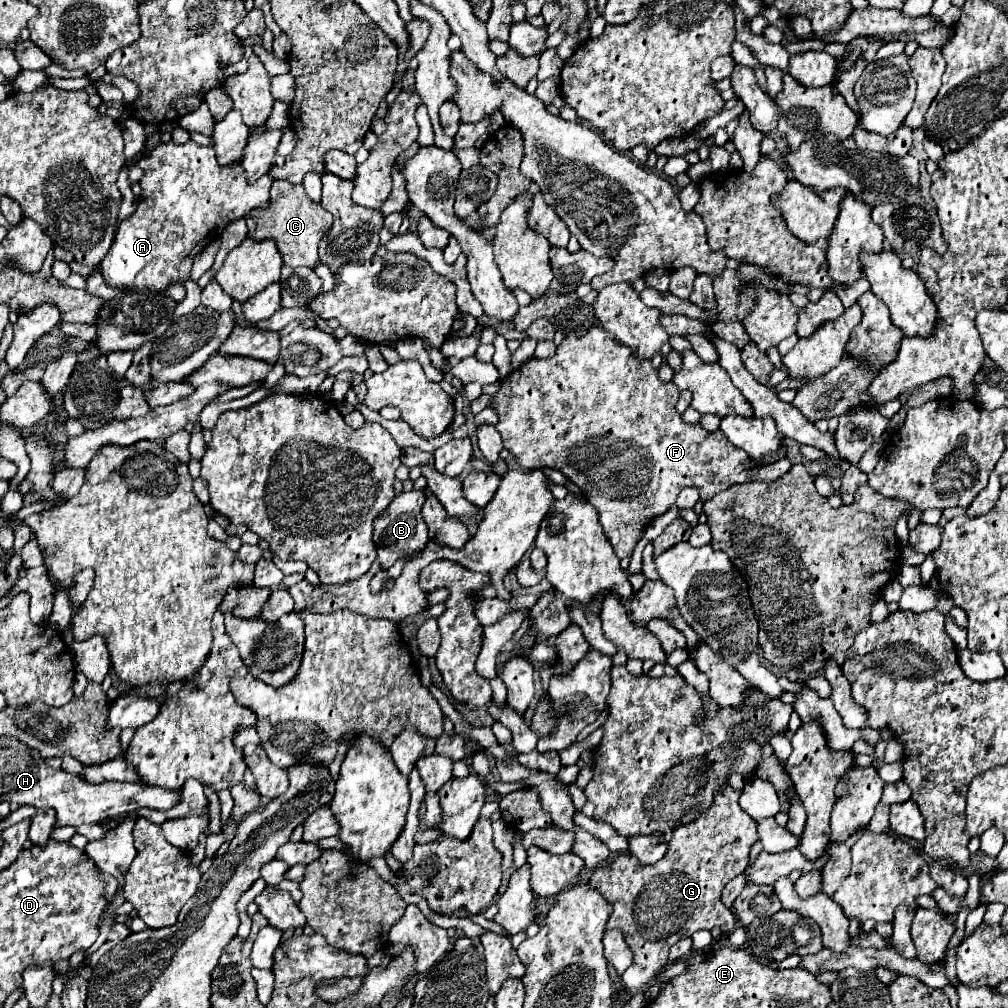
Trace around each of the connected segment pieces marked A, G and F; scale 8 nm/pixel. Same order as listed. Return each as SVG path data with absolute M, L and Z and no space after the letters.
M193 140L181 146L173 142L161 142L147 158L139 162L139 166L145 174L139 180L141 196L137 210L119 224L113 246L99 264L107 286L125 290L127 294L143 290L167 290L171 284L185 284L189 280L193 258L209 244L211 238L219 234L219 224L238 220L249 210L265 208L269 204L269 190L273 182L269 174L261 176L255 184L247 184L245 172L239 164L235 168L219 166L213 148L197 146Z
M727 784L727 788L721 788L715 794L715 800L707 810L707 816L699 816L699 820L681 826L673 832L667 854L659 862L651 866L631 866L631 854L619 854L611 858L609 864L593 870L589 886L599 890L603 898L613 906L613 914L609 916L605 930L619 928L633 952L633 964L625 970L621 980L623 992L633 996L639 990L645 990L659 976L659 972L667 964L667 952L675 944L675 934L679 934L679 938L689 938L699 928L721 928L721 932L731 932L735 928L735 914L721 902L721 890L731 878L745 872L749 862L749 850L755 842L755 820L751 820L751 816L747 816L747 812L739 808L739 792Z
M591 328L583 338L577 336L569 336L565 338L559 346L555 356L551 358L531 358L529 362L525 362L521 368L513 370L511 374L507 374L501 384L499 390L493 394L493 400L489 402L489 408L497 412L499 422L495 424L495 430L501 434L503 438L503 446L505 450L509 450L517 464L525 470L537 470L537 468L555 468L559 472L563 472L569 480L573 480L573 484L577 484L583 494L589 498L589 502L597 508L599 512L599 522L607 534L607 538L613 544L613 550L619 558L625 558L633 552L639 532L649 524L649 520L653 520L655 516L663 514L665 510L669 510L675 504L677 494L681 492L681 488L685 486L695 486L699 488L701 500L707 500L711 496L715 496L717 492L729 488L731 484L739 484L739 482L747 482L747 470L755 468L755 464L751 464L751 460L747 460L747 454L743 454L739 448L731 446L731 442L723 436L723 432L715 430L715 432L707 432L703 430L699 424L685 424L681 420L681 414L675 410L675 402L679 398L679 390L675 388L675 384L661 384L657 370L651 364L643 364L641 360L635 360L631 356L629 348L623 348L621 344L615 344L615 340L611 340L611 336L607 336L607 332L603 332L601 328Z

